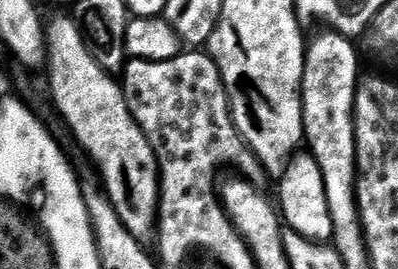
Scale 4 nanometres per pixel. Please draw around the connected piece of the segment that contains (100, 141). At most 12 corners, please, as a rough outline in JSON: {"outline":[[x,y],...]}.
{"outline":[[74,18],[46,28],[51,99],[133,238],[159,162]]}

